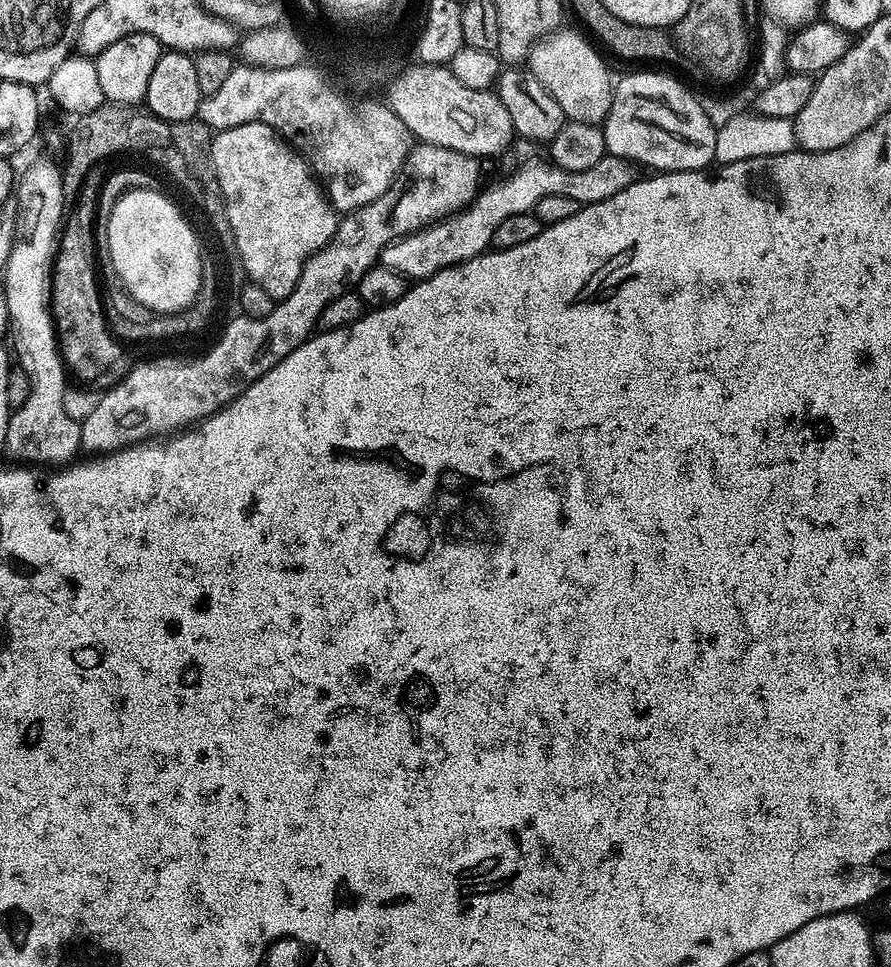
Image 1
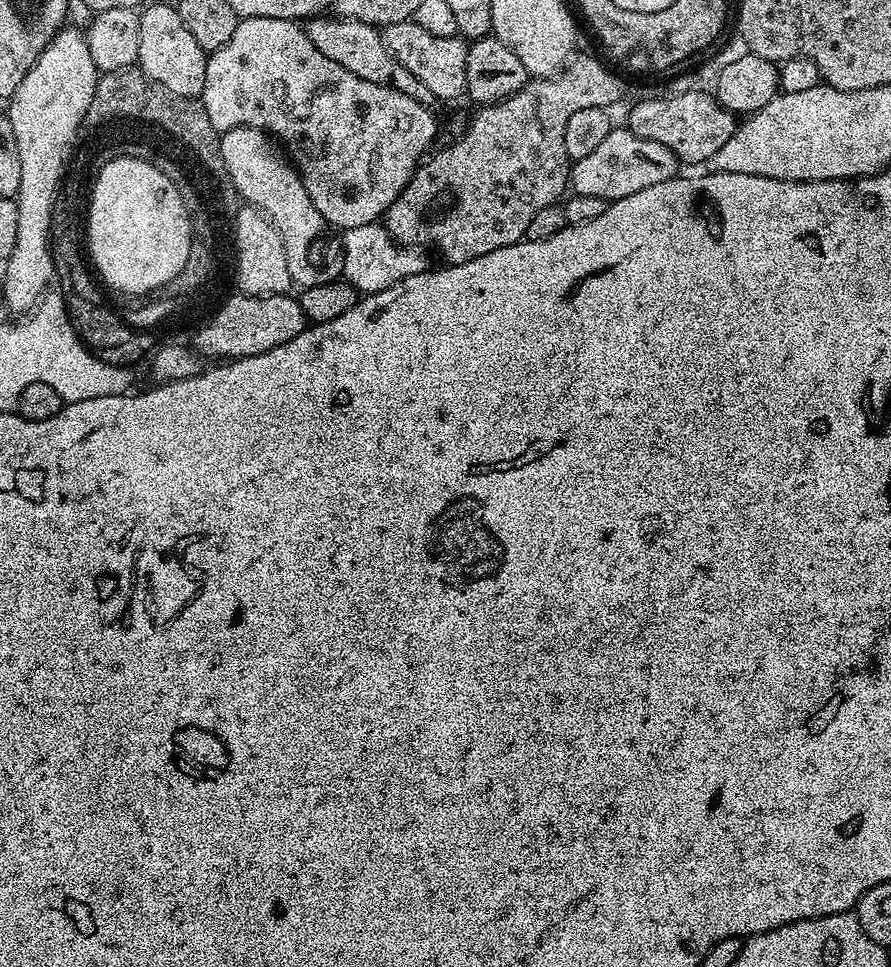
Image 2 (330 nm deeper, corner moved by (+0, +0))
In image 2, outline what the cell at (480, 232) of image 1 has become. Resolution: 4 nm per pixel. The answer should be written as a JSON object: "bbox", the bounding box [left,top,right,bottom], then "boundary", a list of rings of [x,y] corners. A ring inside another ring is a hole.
{"bbox":[342,222,429,294],"boundary":[[[377,222],[367,224],[366,226],[354,226],[347,229],[343,233],[344,236],[344,272],[342,268],[342,276],[347,283],[351,284],[360,294],[371,294],[373,292],[381,292],[390,286],[394,286],[394,282],[402,282],[402,278],[410,278],[414,274],[422,274],[429,271],[427,251],[421,250],[415,246],[406,244],[397,244],[384,227],[383,223]]]}

